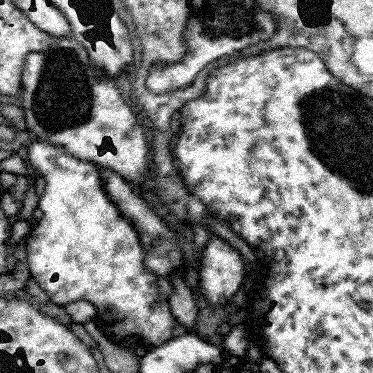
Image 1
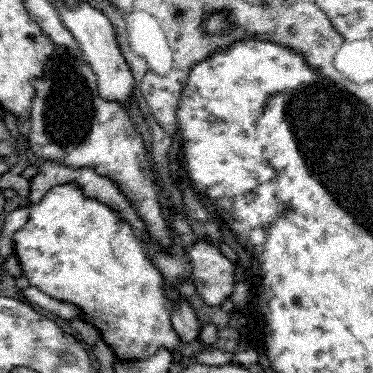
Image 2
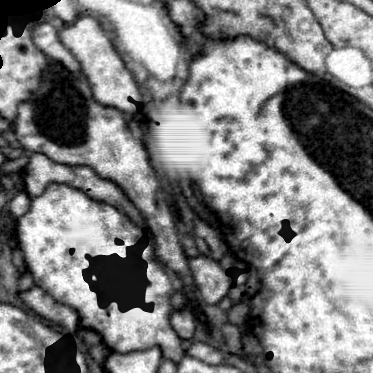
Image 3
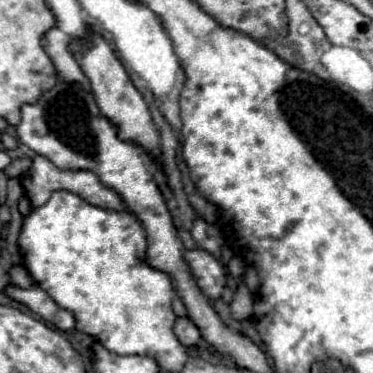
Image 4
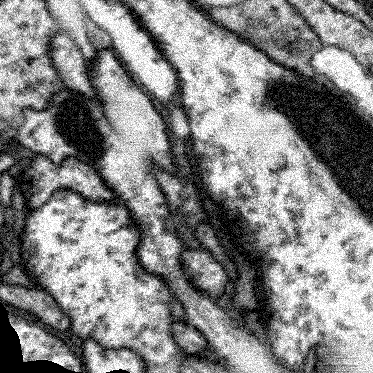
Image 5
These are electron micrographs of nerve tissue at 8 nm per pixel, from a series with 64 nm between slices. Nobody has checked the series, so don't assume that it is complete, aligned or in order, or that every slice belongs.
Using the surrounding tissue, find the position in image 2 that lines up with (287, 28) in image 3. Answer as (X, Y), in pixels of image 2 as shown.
(286, 24)

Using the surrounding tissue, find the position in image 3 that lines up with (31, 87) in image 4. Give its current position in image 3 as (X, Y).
(26, 89)

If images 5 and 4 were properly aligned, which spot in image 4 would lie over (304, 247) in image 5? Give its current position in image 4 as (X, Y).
(300, 247)

